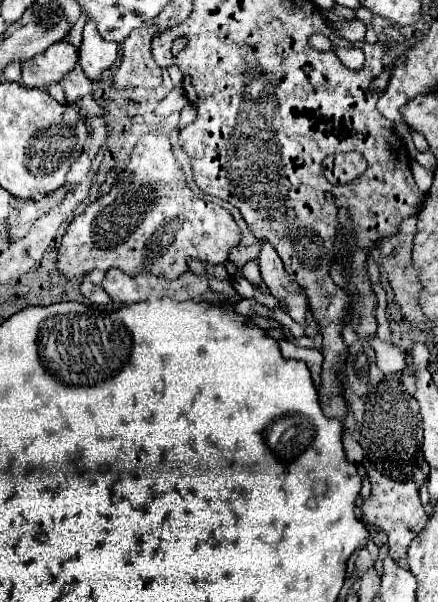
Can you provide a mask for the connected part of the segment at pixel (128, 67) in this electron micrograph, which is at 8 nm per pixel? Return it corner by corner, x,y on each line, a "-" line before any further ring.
140,26
128,34
120,50
120,62
112,78
112,88
158,88
162,82
162,70
152,60
152,38
158,28

